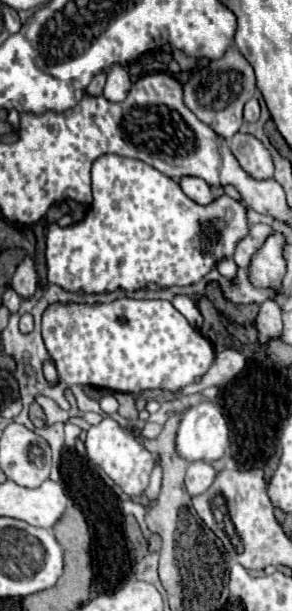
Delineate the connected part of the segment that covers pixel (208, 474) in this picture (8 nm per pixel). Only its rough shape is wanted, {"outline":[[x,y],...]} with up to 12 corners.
{"outline":[[205,461],[189,463],[185,487],[201,495],[213,483],[215,469]]}

